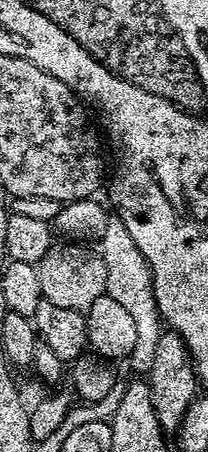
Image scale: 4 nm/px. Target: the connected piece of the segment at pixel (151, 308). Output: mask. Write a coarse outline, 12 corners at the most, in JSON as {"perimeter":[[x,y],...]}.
{"perimeter":[[119,216],[98,249],[106,292],[127,308],[138,344],[126,359],[147,375],[162,319],[152,270]]}

